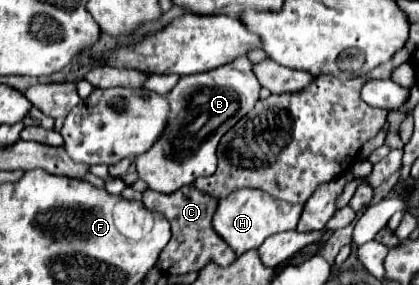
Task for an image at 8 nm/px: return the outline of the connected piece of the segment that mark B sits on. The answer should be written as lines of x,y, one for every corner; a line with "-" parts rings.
238,58
216,70
182,76
170,94
170,120
160,140
142,156
136,158
140,180
152,190
174,192
184,184
192,184
198,176
210,176
216,172
216,146
220,138
246,116
260,98
260,82
252,72
254,64
248,58

